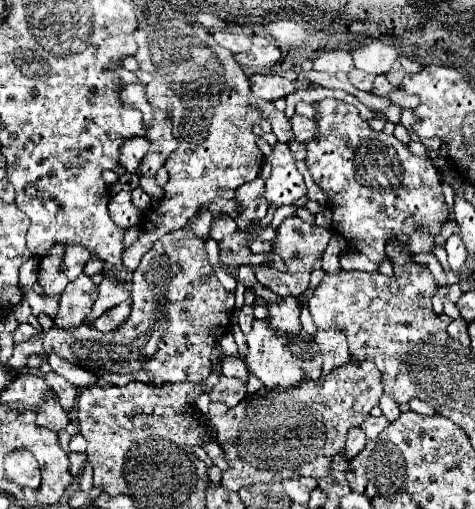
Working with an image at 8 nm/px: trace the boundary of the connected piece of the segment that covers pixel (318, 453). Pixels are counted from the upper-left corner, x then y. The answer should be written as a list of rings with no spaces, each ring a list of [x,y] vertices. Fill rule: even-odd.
[[[351,358],[319,380],[303,380],[291,388],[259,388],[247,394],[223,416],[207,416],[207,424],[217,432],[219,446],[225,450],[229,470],[223,472],[223,486],[239,490],[251,484],[281,482],[287,478],[323,478],[331,458],[345,446],[349,428],[363,424],[383,394],[381,372],[373,362]],[[313,426],[313,434],[291,434]]]

